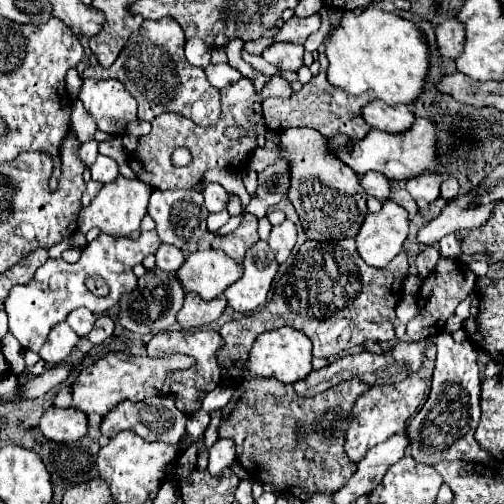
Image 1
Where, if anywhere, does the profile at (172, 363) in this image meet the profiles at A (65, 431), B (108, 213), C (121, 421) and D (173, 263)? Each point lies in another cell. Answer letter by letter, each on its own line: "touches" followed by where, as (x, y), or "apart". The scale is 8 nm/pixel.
A: touches (80, 410)
B: apart
C: touches (131, 400)
D: apart

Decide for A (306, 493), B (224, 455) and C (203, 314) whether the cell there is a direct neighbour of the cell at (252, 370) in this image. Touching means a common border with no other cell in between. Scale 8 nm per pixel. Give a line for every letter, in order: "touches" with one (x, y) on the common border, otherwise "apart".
A: touches (266, 377)
B: apart
C: apart

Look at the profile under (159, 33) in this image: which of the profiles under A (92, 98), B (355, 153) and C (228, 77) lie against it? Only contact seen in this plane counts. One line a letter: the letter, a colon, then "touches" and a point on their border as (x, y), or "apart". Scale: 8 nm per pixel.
A: touches (123, 85)
B: apart
C: touches (210, 82)

